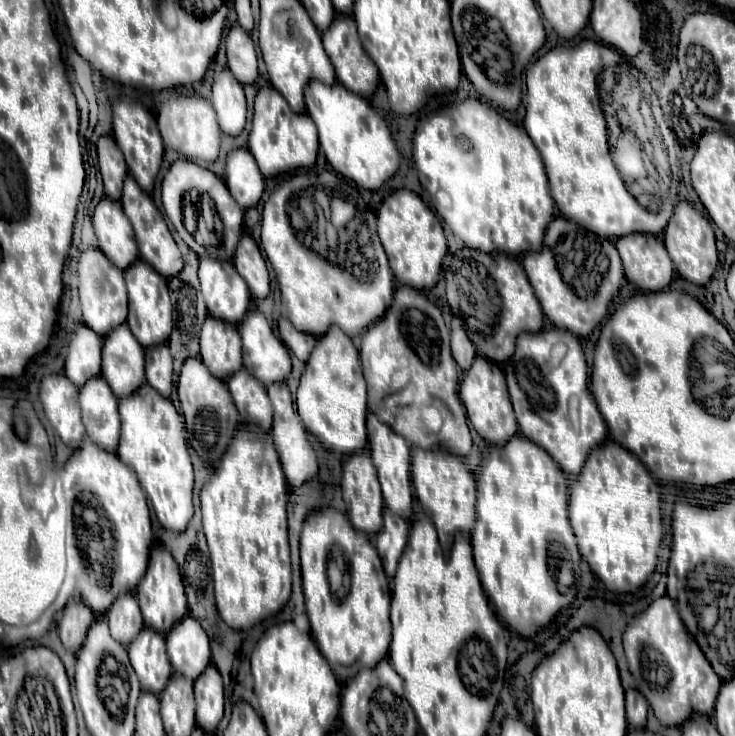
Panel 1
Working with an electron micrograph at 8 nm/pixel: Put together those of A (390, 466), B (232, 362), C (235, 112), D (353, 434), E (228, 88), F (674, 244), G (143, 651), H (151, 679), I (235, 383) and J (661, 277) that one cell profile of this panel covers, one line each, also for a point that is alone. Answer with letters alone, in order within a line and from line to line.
A
B
C E
D
F
G H
I
J

